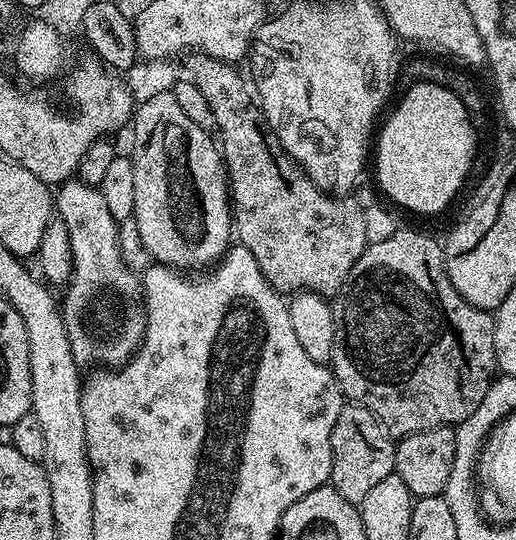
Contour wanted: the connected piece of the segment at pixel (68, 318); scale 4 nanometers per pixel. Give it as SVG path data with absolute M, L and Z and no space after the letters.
M79 181L59 184L54 195L54 211L66 225L66 233L70 233L72 275L63 288L60 315L66 325L66 337L70 341L74 361L80 369L119 369L136 354L144 340L148 314L144 311L140 275L128 268L118 249L118 224L114 217L110 217L110 209L106 209L106 200L99 187L90 187Z

